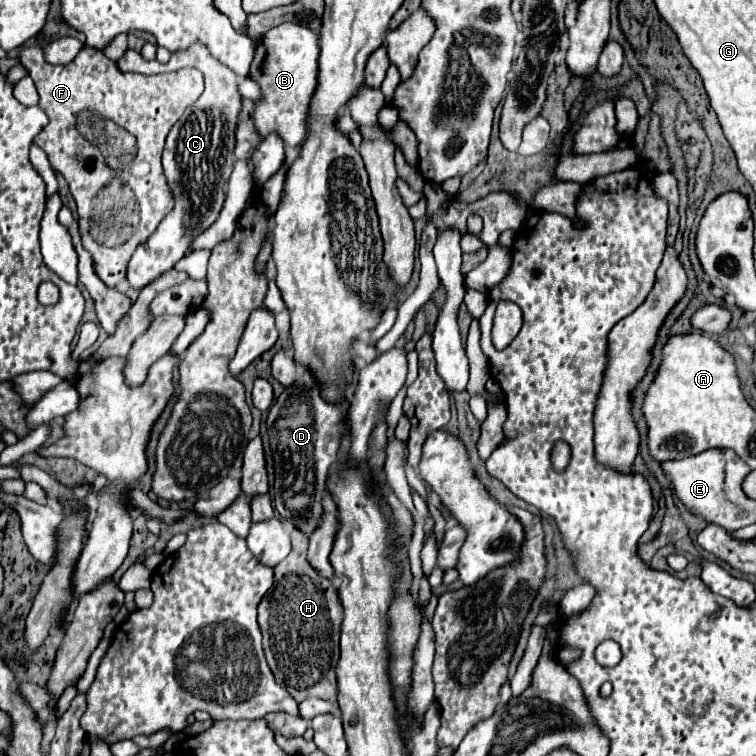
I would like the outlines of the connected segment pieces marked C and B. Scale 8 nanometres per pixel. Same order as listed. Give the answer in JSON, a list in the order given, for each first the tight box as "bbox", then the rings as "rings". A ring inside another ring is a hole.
[{"bbox":[118,45,240,289],"rings":[[[194,45],[192,49],[174,55],[166,65],[154,61],[144,61],[140,53],[128,49],[118,61],[120,71],[134,71],[142,75],[178,71],[180,67],[198,67],[204,73],[206,89],[204,95],[174,123],[166,137],[166,147],[162,153],[164,175],[174,195],[174,211],[164,217],[158,229],[148,237],[144,245],[140,245],[130,263],[126,279],[132,289],[144,289],[152,281],[156,281],[162,273],[174,269],[176,261],[182,259],[188,251],[188,245],[198,229],[210,227],[224,203],[224,181],[232,173],[234,165],[234,131],[240,113],[240,93],[236,85],[236,75],[228,67],[220,67],[220,63],[206,51],[202,45]]]},{"bbox":[250,23,318,145],"rings":[[[282,23],[260,37],[254,47],[252,67],[258,73],[250,73],[250,79],[260,85],[262,97],[254,101],[254,129],[260,139],[276,133],[282,137],[284,145],[300,145],[304,141],[306,131],[306,115],[308,103],[316,89],[316,73],[318,73],[318,35],[296,23]]]}]

